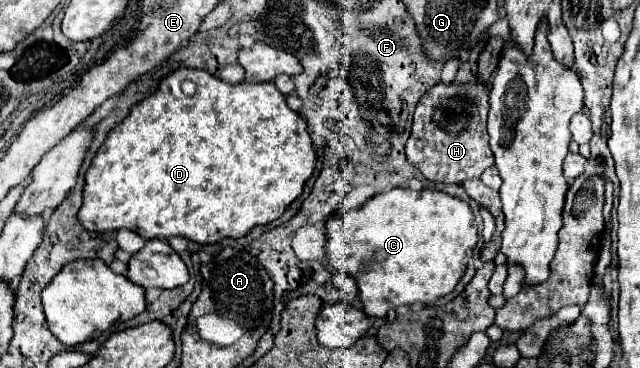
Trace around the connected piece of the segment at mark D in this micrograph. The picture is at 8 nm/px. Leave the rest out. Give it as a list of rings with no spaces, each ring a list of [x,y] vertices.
[[[265,42],[243,48],[239,64],[245,68],[245,82],[241,84],[227,84],[203,70],[179,68],[171,72],[161,80],[153,96],[133,106],[129,116],[109,132],[85,174],[87,184],[79,222],[87,230],[113,232],[127,228],[143,240],[183,236],[197,244],[215,244],[221,238],[241,238],[255,226],[277,220],[287,210],[303,192],[305,180],[315,170],[317,156],[307,122],[287,106],[285,96],[275,90],[271,80],[279,74],[301,74],[303,68],[293,54],[271,48]]]

